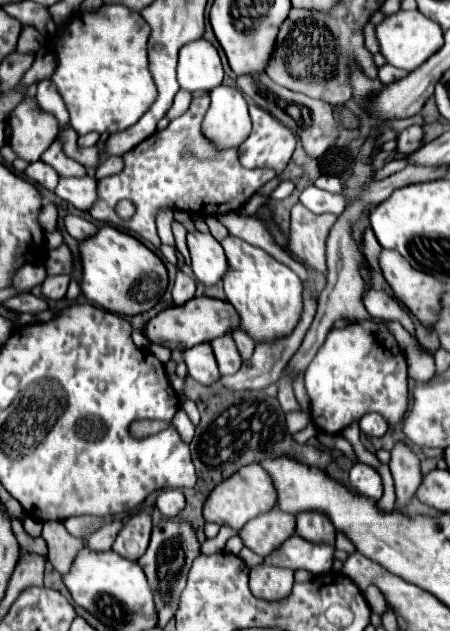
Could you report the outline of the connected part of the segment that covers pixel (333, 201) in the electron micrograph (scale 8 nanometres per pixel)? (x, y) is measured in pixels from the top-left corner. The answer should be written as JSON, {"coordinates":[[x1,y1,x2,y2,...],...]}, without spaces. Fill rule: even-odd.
{"coordinates":[[313,184,307,186,303,192,301,192,301,204,305,208,309,208,311,212,315,214,325,214,325,212,331,212,335,216,339,216,345,206,347,206,347,200,343,194,331,194,331,192,325,192,325,190,319,190,315,188]]}

